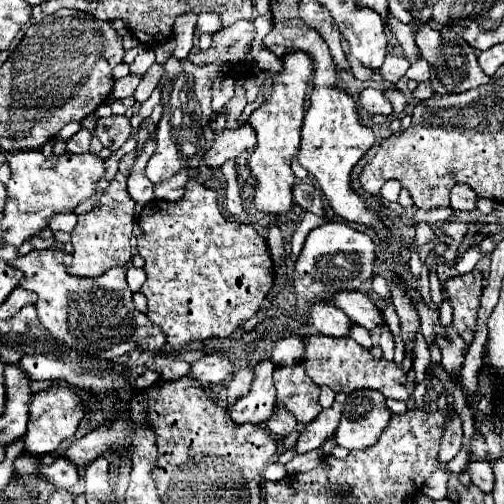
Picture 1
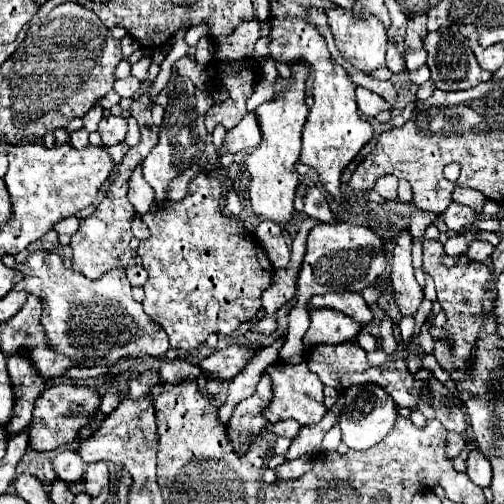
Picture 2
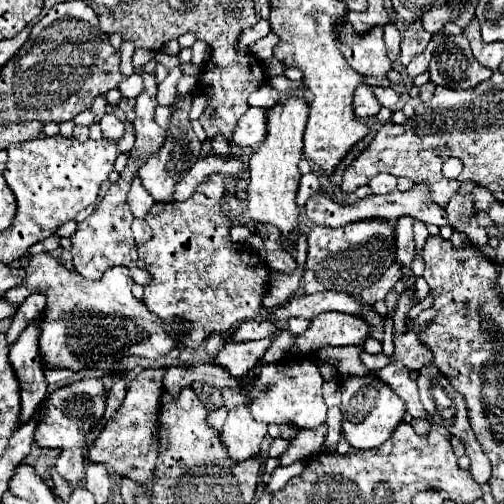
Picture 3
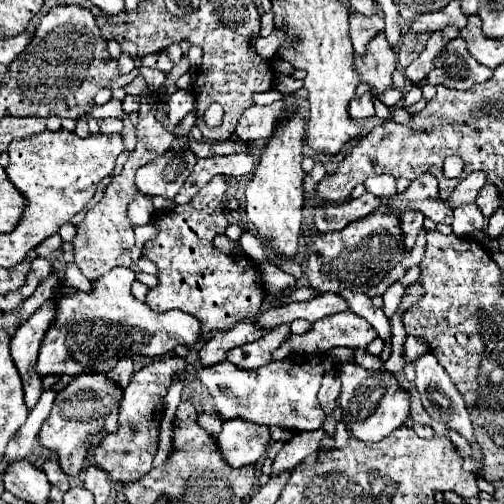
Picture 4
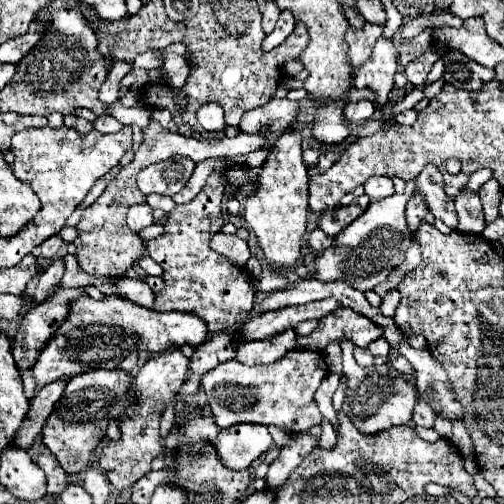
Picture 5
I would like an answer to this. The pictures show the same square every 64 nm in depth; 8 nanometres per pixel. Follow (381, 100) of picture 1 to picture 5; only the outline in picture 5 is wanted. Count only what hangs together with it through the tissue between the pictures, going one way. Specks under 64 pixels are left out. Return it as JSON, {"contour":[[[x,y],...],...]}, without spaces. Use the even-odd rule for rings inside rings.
{"contour":[[[360,100],[360,102],[350,102],[344,110],[344,116],[348,122],[364,122],[374,114],[374,104],[370,100]]]}

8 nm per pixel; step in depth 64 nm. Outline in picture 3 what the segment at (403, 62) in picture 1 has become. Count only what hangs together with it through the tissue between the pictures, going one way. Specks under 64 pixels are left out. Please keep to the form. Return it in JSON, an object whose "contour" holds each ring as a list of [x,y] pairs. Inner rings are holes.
{"contour":[[[390,22],[384,26],[386,32],[386,48],[388,48],[388,58],[392,64],[398,62],[398,54],[400,54],[400,32],[398,28]]]}

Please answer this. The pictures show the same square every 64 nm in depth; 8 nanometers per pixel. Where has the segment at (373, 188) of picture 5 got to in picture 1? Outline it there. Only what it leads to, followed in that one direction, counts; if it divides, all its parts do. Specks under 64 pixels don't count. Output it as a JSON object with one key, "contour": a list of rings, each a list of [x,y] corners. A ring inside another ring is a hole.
{"contour":[[[390,180],[390,182],[388,182],[388,184],[384,184],[384,188],[380,190],[380,196],[382,196],[384,200],[388,200],[388,202],[396,202],[396,200],[398,200],[400,190],[402,190],[402,186],[400,186],[398,182]]]}

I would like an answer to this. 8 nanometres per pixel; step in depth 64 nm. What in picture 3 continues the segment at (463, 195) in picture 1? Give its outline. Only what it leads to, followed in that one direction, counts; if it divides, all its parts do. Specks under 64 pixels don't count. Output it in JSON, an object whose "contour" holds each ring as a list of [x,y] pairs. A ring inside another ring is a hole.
{"contour":[[[474,188],[472,190],[472,202],[474,202],[476,210],[484,210],[486,212],[490,208],[490,204],[494,202],[494,196],[484,188]]]}

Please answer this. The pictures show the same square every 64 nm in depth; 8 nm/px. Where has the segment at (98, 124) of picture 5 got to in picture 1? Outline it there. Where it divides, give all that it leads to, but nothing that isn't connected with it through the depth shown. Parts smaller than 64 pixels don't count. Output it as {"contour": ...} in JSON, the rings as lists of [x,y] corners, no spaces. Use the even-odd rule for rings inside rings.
{"contour":[[[128,116],[100,118],[98,124],[96,124],[96,128],[94,128],[94,132],[100,138],[100,142],[102,142],[104,148],[118,150],[130,138],[130,132],[132,132],[130,118]]]}

